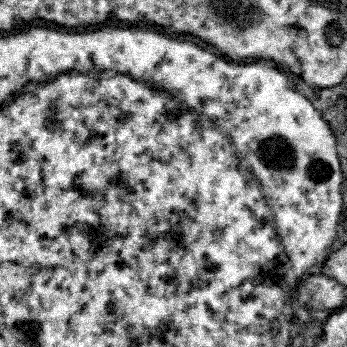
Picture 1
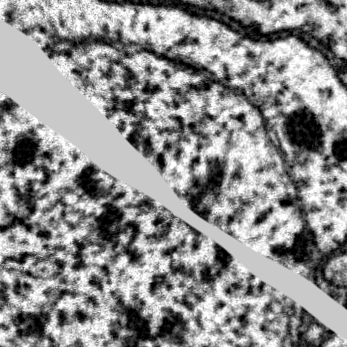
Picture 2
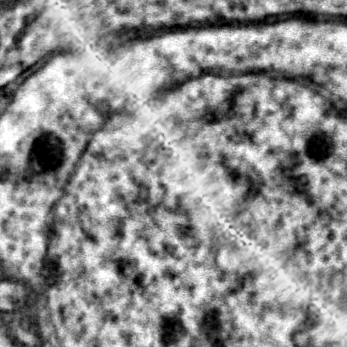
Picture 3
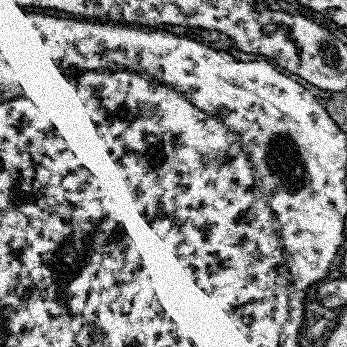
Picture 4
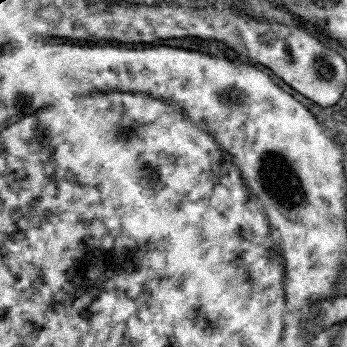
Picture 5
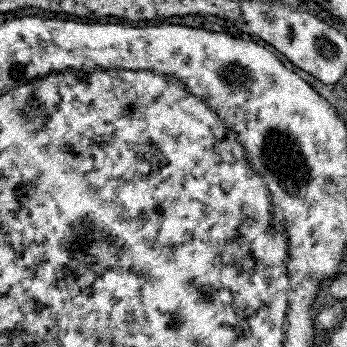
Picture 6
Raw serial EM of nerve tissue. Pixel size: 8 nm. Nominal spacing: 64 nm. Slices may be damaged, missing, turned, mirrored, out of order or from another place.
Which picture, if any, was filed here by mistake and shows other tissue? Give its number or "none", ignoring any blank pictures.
none

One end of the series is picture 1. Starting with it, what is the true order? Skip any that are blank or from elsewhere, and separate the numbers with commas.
1, 2, 3, 4, 5, 6

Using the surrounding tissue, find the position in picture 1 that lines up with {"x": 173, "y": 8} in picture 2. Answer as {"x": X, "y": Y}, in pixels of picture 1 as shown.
{"x": 148, "y": 29}

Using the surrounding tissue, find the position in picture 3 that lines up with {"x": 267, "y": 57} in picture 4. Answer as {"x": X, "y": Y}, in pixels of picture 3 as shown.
{"x": 51, "y": 48}

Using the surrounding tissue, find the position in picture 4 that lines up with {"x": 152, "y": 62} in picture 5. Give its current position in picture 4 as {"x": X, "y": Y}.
{"x": 156, "y": 46}

